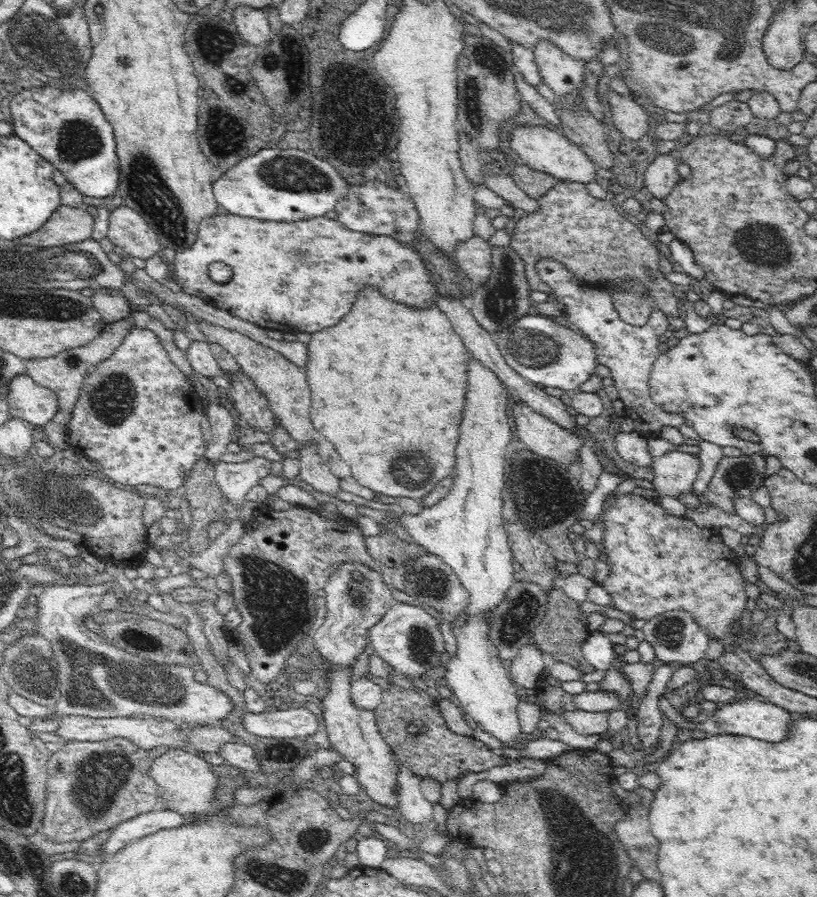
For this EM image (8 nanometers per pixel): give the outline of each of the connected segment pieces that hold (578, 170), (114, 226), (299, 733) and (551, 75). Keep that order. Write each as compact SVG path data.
M517 124L512 126L509 135L509 145L520 158L520 163L551 174L562 181L581 182L588 185L596 179L596 164L585 155L566 135L541 125Z
M121 205L111 211L107 237L114 244L114 253L120 258L148 260L162 253L156 231L133 208Z
M291 707L284 712L255 714L246 712L242 720L243 726L250 734L260 738L305 739L312 738L320 732L320 720L307 708Z
M541 41L535 45L533 52L543 82L556 95L568 94L582 86L587 69L585 63L578 62L568 53L563 53L549 41Z

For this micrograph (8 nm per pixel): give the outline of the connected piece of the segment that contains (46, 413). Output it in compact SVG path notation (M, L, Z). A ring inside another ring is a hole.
M27 373L17 374L9 384L7 405L12 418L43 426L59 411L56 393L40 386Z

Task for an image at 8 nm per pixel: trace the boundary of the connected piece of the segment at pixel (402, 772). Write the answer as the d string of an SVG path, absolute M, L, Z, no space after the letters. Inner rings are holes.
M398 763L397 785L401 788L401 797L396 808L412 824L428 824L434 820L433 803L426 801L420 786L422 778L408 767Z

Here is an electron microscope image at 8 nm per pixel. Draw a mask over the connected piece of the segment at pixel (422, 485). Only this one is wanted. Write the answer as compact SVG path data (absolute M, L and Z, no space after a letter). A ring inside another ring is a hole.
M370 286L362 289L356 297L350 312L343 316L338 326L331 326L318 332L312 333L312 338L307 345L307 384L312 390L312 412L310 418L314 422L315 429L322 436L326 436L338 450L342 461L352 470L352 477L363 487L392 497L404 497L416 501L424 498L449 475L455 474L456 468L456 446L458 446L458 426L462 420L462 408L464 408L464 394L466 394L466 362L470 352L461 336L454 330L450 319L443 313L436 304L425 308L414 308L400 306L396 301L384 297L380 289Z

